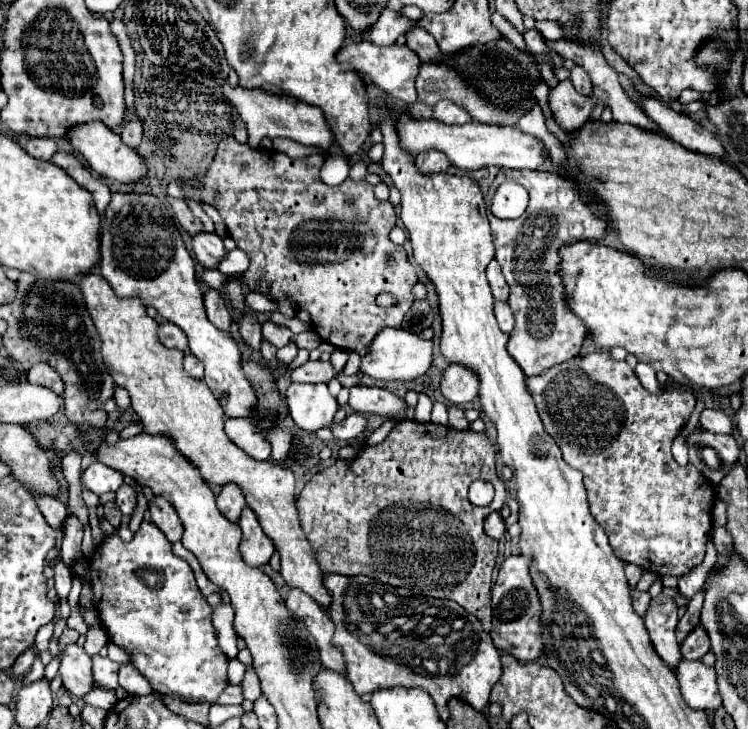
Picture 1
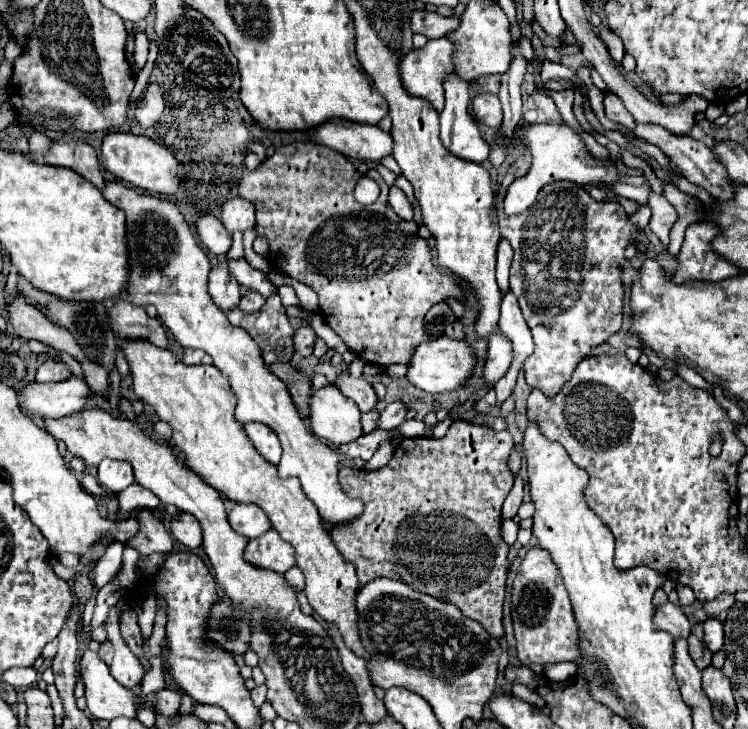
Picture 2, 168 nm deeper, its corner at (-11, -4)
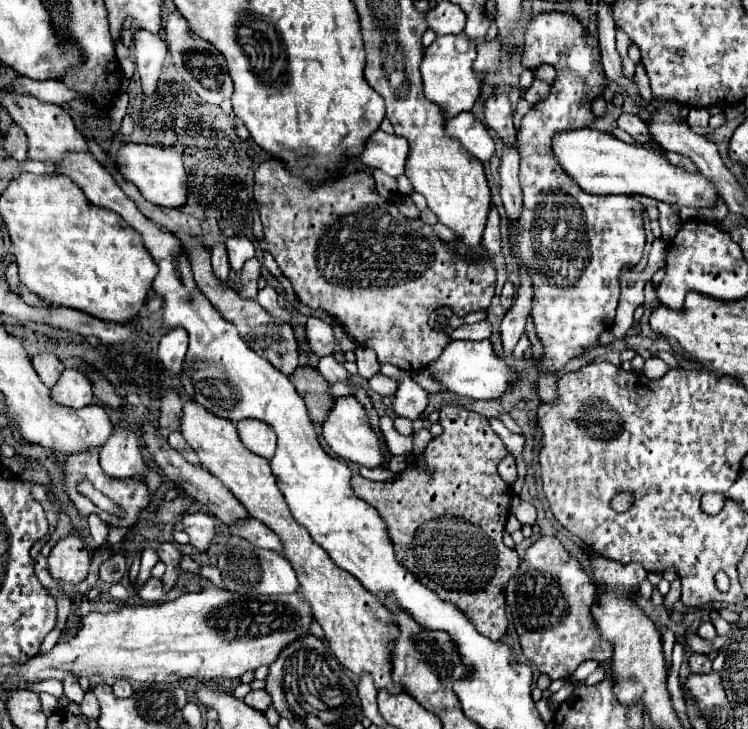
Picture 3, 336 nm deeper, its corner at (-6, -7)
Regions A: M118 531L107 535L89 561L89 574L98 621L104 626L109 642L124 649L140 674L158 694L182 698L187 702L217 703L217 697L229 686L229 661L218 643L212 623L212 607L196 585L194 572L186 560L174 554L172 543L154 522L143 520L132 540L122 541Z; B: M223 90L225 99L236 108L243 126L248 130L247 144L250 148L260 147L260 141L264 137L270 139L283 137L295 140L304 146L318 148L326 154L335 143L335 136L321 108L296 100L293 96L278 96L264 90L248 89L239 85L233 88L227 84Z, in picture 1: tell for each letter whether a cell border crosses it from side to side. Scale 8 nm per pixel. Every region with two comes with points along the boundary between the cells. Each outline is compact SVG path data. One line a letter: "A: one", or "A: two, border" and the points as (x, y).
A: one
B: one

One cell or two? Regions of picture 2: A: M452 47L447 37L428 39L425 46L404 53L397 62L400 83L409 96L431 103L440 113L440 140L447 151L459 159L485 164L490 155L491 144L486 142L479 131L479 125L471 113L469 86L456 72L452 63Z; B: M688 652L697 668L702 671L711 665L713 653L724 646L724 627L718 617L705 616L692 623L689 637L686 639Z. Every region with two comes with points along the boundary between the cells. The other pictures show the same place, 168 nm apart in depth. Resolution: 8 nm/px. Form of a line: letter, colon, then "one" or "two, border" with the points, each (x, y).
A: two, border (453, 71), (451, 70), (442, 82), (443, 107), (440, 113)
B: two, border (702, 620), (703, 642), (712, 653)

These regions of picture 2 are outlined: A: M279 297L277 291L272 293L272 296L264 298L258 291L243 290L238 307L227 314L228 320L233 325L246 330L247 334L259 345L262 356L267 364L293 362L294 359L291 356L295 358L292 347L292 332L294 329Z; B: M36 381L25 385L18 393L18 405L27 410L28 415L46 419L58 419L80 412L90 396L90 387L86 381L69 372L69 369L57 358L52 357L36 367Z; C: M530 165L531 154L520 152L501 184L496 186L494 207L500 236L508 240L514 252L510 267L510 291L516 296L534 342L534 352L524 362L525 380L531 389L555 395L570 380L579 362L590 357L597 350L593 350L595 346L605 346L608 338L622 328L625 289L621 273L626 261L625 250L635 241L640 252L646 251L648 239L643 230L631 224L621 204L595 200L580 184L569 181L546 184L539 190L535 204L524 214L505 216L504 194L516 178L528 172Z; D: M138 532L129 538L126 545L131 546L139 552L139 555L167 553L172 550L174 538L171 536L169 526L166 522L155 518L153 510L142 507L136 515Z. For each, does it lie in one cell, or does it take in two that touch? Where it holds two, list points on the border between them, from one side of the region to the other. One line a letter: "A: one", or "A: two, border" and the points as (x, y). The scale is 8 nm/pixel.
A: two, border (266, 298), (260, 310), (253, 314), (243, 312), (237, 307)
B: two, border (71, 374), (61, 381), (36, 381)
C: one
D: one

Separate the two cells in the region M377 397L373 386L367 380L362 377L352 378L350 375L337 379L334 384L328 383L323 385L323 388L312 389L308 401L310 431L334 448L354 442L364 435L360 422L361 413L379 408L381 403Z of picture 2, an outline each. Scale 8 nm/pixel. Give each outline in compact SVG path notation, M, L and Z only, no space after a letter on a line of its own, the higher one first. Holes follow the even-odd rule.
M350 375L342 377L336 380L336 386L347 398L357 404L361 413L379 408L381 404L373 386L362 377L352 378Z
M336 383L312 389L308 408L310 431L334 448L354 442L364 435L361 410L339 390Z

